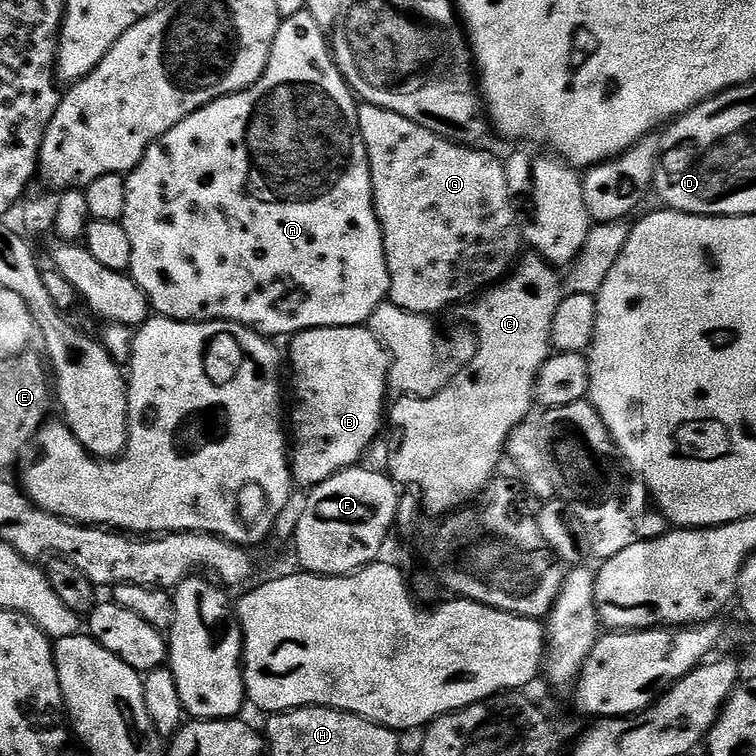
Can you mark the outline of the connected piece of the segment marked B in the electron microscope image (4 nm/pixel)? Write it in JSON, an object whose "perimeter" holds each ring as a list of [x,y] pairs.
{"perimeter":[[[338,326],[337,328],[311,328],[305,332],[298,332],[291,337],[292,344],[286,348],[286,360],[292,363],[292,392],[296,395],[296,405],[290,408],[290,463],[292,466],[292,479],[297,485],[308,484],[315,486],[326,482],[334,474],[338,474],[347,468],[357,467],[367,457],[369,448],[377,443],[380,427],[386,424],[386,404],[384,399],[390,396],[390,385],[388,382],[388,369],[390,367],[390,357],[388,349],[384,347],[380,337],[368,326]]]}

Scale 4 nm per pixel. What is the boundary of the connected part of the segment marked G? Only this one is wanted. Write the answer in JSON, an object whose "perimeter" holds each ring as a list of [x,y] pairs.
{"perimeter":[[[361,103],[359,105],[358,126],[362,130],[362,142],[366,146],[366,154],[372,171],[372,197],[376,203],[376,217],[384,235],[384,253],[390,274],[388,300],[391,304],[407,312],[415,312],[418,316],[431,317],[432,312],[440,312],[443,308],[458,303],[459,300],[467,301],[485,291],[489,286],[505,279],[510,269],[517,263],[521,255],[520,248],[522,249],[518,208],[514,203],[512,191],[508,189],[508,169],[505,161],[495,160],[488,152],[480,152],[484,150],[479,147],[455,144],[453,140],[447,140],[426,130],[426,126],[418,126],[418,122],[410,122],[410,118],[402,118],[402,114],[394,114],[390,110],[373,104]]]}

